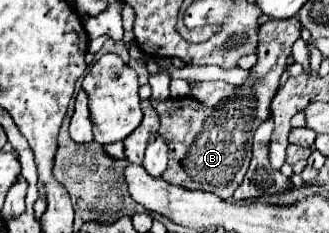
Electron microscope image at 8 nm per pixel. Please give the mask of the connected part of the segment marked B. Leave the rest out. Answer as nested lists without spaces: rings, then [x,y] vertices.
[[[296,16],[290,20],[270,18],[266,24],[262,24],[258,64],[252,68],[252,78],[244,86],[238,86],[236,96],[232,96],[228,102],[210,108],[202,106],[202,102],[190,96],[178,100],[168,98],[162,102],[154,100],[154,108],[160,114],[162,136],[166,136],[170,144],[170,160],[162,178],[174,184],[182,184],[184,188],[214,192],[222,200],[228,200],[234,194],[234,188],[242,182],[250,162],[254,128],[258,128],[258,124],[270,116],[270,102],[286,68],[286,56],[290,54],[292,44],[300,38],[300,32],[302,24]]]

